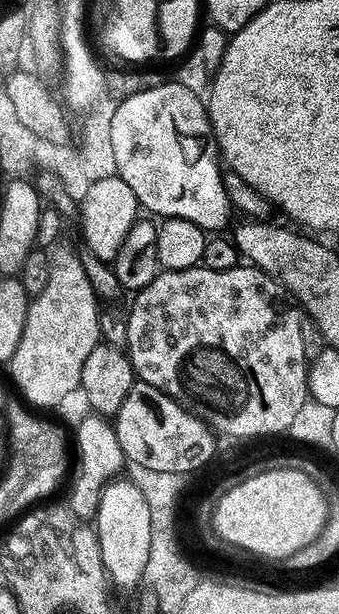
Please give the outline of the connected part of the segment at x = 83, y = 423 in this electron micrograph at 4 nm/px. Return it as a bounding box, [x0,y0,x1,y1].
[69,415,125,519]

